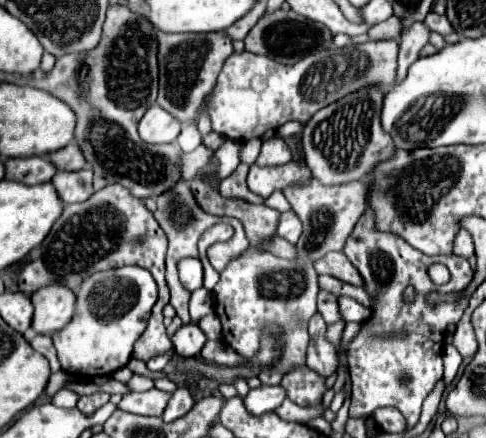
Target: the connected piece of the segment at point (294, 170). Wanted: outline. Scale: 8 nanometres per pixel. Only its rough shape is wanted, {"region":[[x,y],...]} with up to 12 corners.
{"region":[[305,162],[251,166],[246,183],[267,198],[311,178]]}

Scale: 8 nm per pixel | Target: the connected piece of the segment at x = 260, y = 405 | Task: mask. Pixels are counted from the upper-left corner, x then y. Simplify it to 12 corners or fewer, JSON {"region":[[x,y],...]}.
{"region":[[259,386],[245,396],[245,408],[259,416],[285,400],[281,386]]}

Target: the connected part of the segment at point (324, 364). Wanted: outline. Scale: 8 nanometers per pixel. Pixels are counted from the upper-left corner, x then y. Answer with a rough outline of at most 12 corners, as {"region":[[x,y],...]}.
{"region":[[319,312],[309,320],[307,366],[323,376],[337,370],[337,348]]}

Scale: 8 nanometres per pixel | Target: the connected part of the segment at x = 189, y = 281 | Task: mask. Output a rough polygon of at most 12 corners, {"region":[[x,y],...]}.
{"region":[[199,258],[179,260],[181,284],[189,292],[203,286]]}

